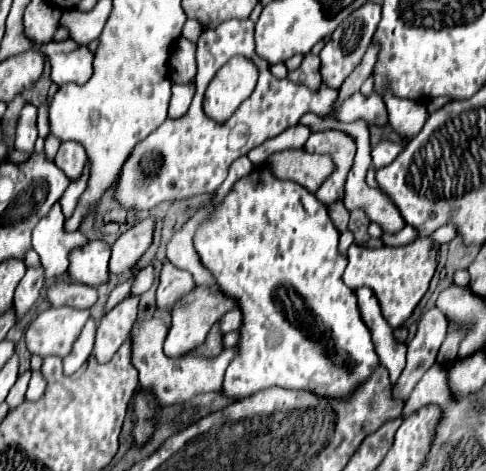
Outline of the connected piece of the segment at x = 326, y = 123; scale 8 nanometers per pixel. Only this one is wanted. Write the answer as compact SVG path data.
M305 115L303 119L301 119L301 125L307 125L313 133L317 133L317 131L331 131L331 129L335 129L335 131L343 131L343 133L347 133L349 137L353 137L353 141L357 143L357 155L355 155L355 165L353 165L353 169L349 171L349 177L347 177L347 195L345 195L345 207L347 207L347 211L353 211L353 209L363 209L367 215L369 215L369 219L373 221L373 223L377 223L377 225L381 225L381 229L385 231L383 233L383 243L387 245L387 247L399 247L399 245L405 245L405 243L411 243L413 239L415 239L415 229L413 227L405 227L405 221L403 221L403 217L401 217L401 211L395 207L395 203L385 195L385 193L381 193L381 191L377 191L377 189L371 189L371 187L367 187L367 183L365 183L365 175L367 175L367 169L371 167L371 143L369 143L369 123L367 121L363 121L363 119L359 119L359 121L353 121L353 123L339 123L339 121L333 121L333 119L319 119L317 115Z

